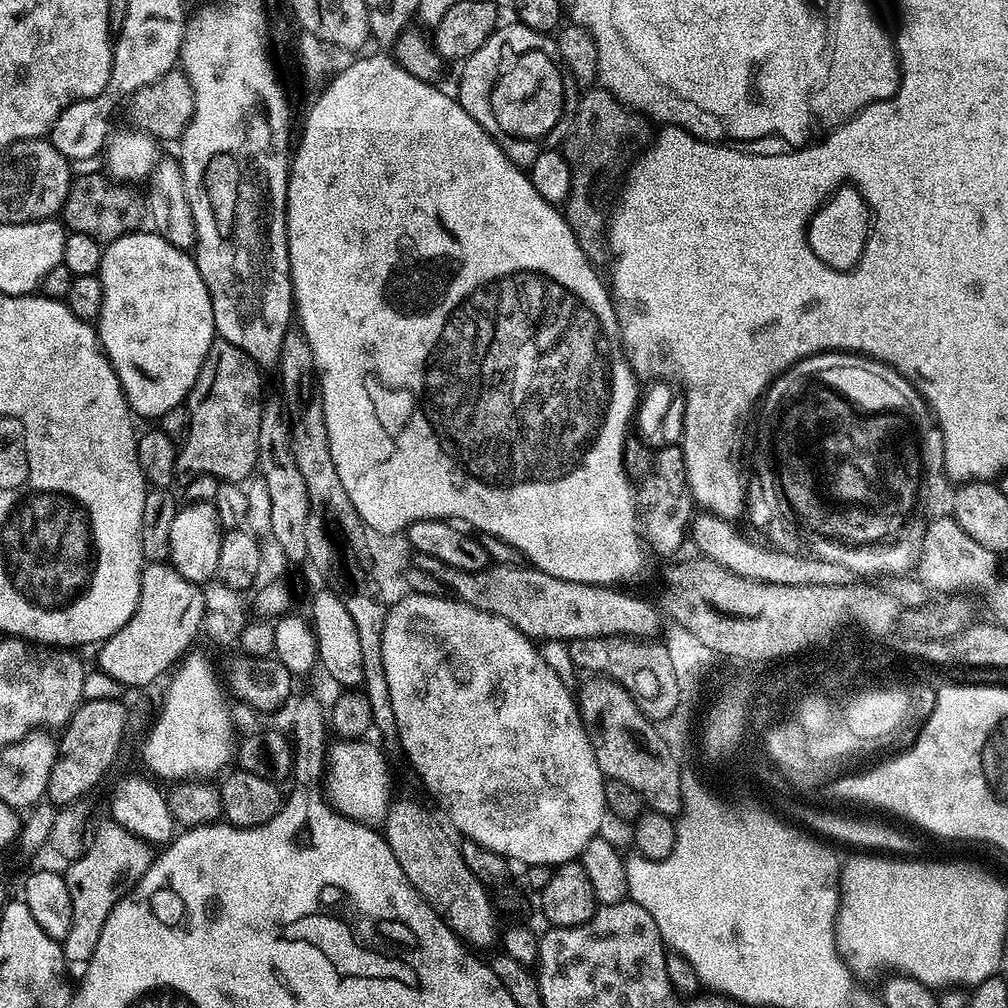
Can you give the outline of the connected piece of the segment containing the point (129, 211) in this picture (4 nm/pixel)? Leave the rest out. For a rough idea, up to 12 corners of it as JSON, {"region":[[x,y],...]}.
{"region":[[100,172],[71,181],[68,232],[107,246],[141,227],[142,204]]}

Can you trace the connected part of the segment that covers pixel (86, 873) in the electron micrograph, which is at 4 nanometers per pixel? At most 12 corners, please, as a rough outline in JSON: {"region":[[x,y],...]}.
{"region":[[107,823],[62,872],[74,922],[62,942],[88,963],[110,910],[154,859],[148,841]]}

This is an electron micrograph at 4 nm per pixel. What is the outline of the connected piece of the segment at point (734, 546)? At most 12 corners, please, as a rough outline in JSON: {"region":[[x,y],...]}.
{"region":[[693,515],[690,540],[735,576],[840,585],[847,569],[762,546],[733,521]]}

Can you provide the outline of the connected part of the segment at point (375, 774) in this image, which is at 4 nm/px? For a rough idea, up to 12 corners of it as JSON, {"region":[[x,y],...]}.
{"region":[[367,739],[330,748],[330,800],[354,822],[383,821],[394,796]]}

